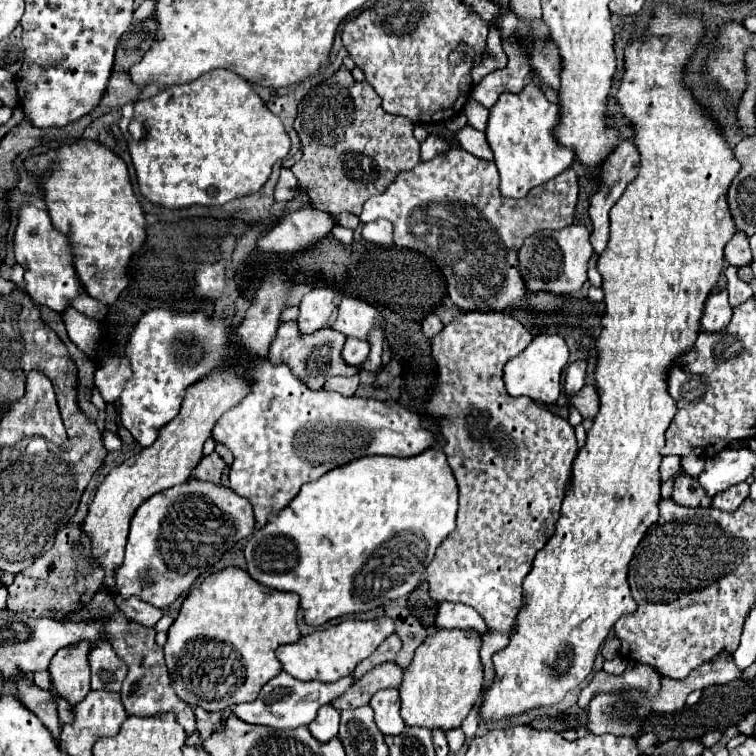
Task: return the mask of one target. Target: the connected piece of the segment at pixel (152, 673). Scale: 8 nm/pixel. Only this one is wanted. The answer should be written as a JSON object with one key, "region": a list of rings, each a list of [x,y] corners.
{"region":[[[117,611],[108,618],[103,632],[106,634],[108,642],[113,644],[115,652],[129,666],[129,674],[127,674],[123,688],[121,688],[121,698],[123,698],[123,706],[125,706],[127,714],[155,716],[159,712],[173,712],[177,716],[179,724],[185,728],[185,734],[191,736],[197,730],[195,712],[189,704],[177,700],[177,694],[173,692],[171,678],[169,678],[167,666],[165,666],[165,660],[163,660],[163,648],[157,646],[157,642],[155,642],[155,630],[133,622],[121,611]]]}

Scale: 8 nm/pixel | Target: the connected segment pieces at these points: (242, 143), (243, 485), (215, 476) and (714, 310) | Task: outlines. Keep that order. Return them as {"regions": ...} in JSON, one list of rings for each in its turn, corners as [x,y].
{"regions":[[[[211,70],[191,84],[171,86],[153,98],[135,104],[133,118],[119,122],[129,146],[133,166],[137,170],[139,190],[151,202],[179,210],[189,206],[215,206],[229,200],[255,194],[269,178],[277,160],[285,158],[291,140],[279,120],[257,96],[251,84],[233,70]]],[[[247,354],[243,366],[251,382],[249,394],[217,420],[211,438],[231,450],[231,490],[253,504],[257,526],[265,526],[265,520],[271,512],[279,512],[281,508],[285,508],[297,496],[299,488],[305,482],[313,482],[325,472],[349,464],[359,456],[381,454],[411,458],[435,444],[435,436],[421,426],[419,416],[401,404],[385,404],[377,398],[345,398],[337,392],[327,392],[323,388],[317,392],[309,390],[297,376],[293,376],[289,366],[271,364],[269,358],[263,360],[253,354]]],[[[213,452],[211,456],[207,456],[207,458],[203,458],[203,460],[199,462],[199,466],[191,472],[191,478],[201,480],[201,482],[213,482],[213,484],[219,484],[223,468],[225,468],[223,460]]],[[[719,290],[719,292],[713,292],[705,300],[701,326],[707,332],[719,332],[721,328],[725,328],[731,322],[731,316],[733,316],[733,308],[729,306],[727,290]]]]}

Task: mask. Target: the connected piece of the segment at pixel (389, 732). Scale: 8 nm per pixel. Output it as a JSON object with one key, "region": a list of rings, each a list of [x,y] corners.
{"region":[[[387,688],[387,690],[379,690],[369,706],[375,712],[375,724],[379,728],[379,732],[383,736],[397,736],[405,730],[405,722],[399,716],[399,690],[397,688]]]}

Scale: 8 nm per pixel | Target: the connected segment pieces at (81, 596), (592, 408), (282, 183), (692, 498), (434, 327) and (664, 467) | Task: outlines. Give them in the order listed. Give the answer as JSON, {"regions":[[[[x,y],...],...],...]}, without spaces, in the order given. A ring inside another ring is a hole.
{"regions":[[[[69,524],[63,528],[55,540],[55,546],[41,558],[37,558],[29,568],[19,572],[11,586],[7,586],[7,608],[13,612],[23,612],[31,618],[51,618],[62,620],[66,615],[76,612],[87,604],[101,588],[103,572],[99,566],[91,568],[91,574],[77,576],[77,570],[91,566],[89,538],[81,532],[81,526]]],[[[585,384],[577,394],[569,396],[569,404],[575,406],[583,418],[591,420],[599,412],[599,394],[597,394],[595,386]]],[[[281,168],[281,176],[275,186],[275,202],[291,200],[293,192],[295,192],[295,182],[297,182],[297,178],[293,176],[293,172],[287,168]]],[[[677,476],[675,478],[675,486],[673,486],[673,500],[677,504],[689,506],[689,508],[697,508],[705,500],[705,492],[703,492],[701,484],[695,478]]],[[[429,314],[429,316],[423,320],[421,330],[423,330],[423,334],[425,334],[427,338],[433,338],[437,332],[443,330],[443,322],[441,322],[441,318],[439,318],[437,314]]],[[[665,456],[661,462],[661,480],[669,480],[675,476],[675,472],[681,468],[681,458],[677,456]]]]}

